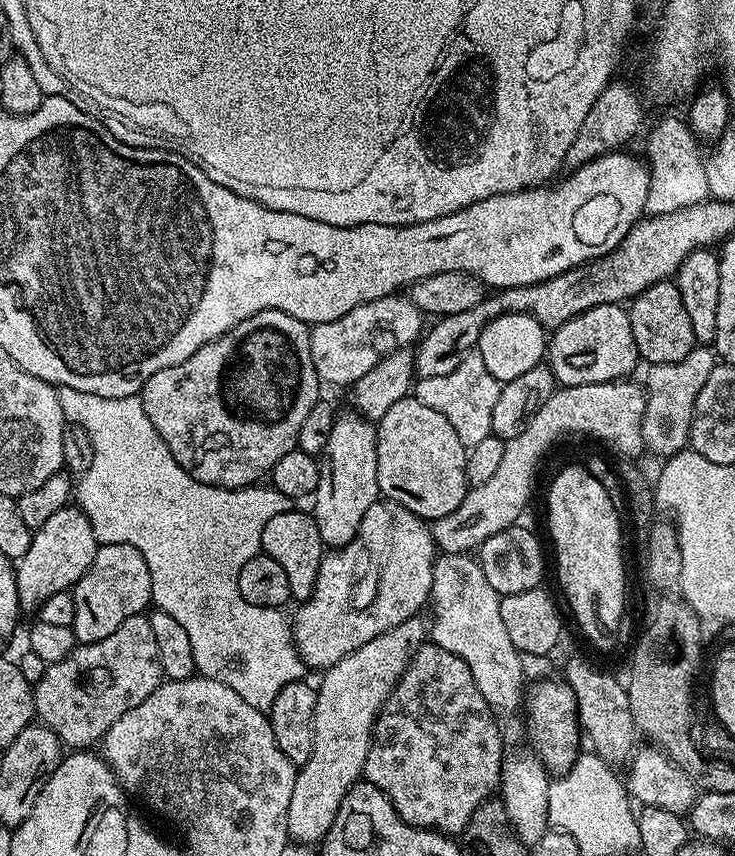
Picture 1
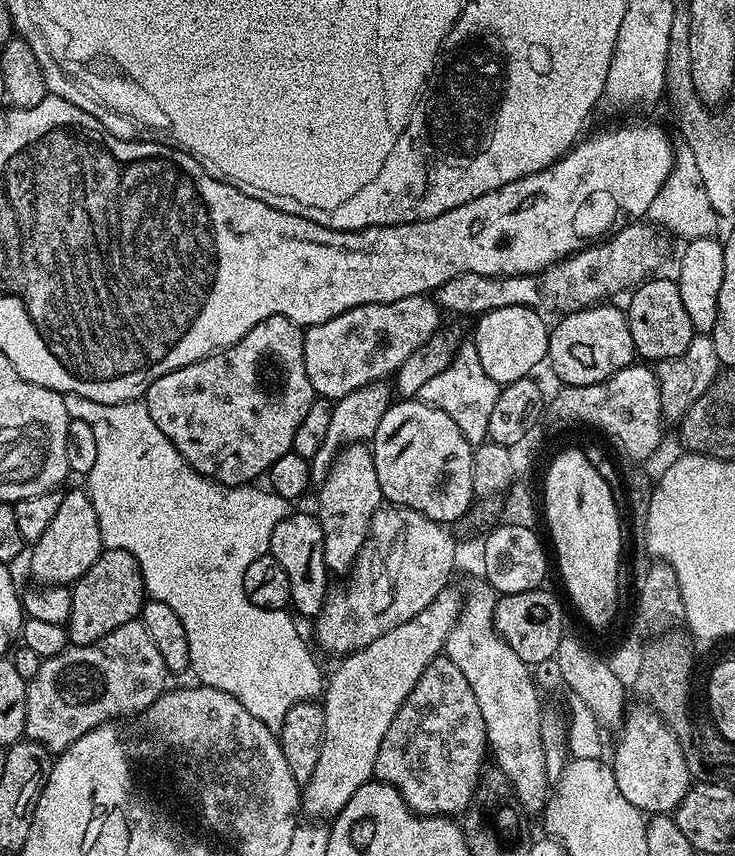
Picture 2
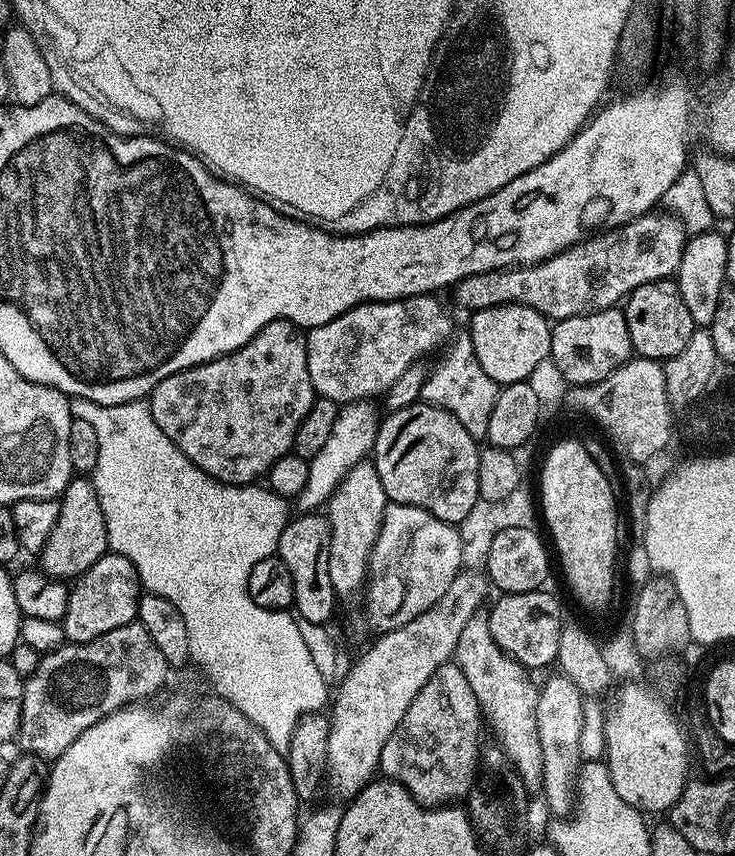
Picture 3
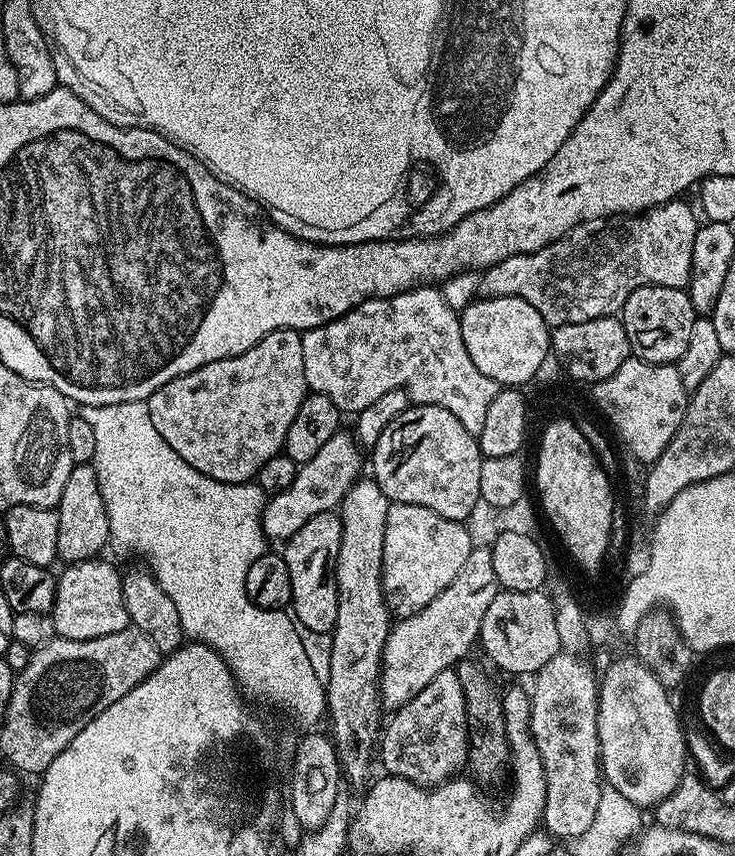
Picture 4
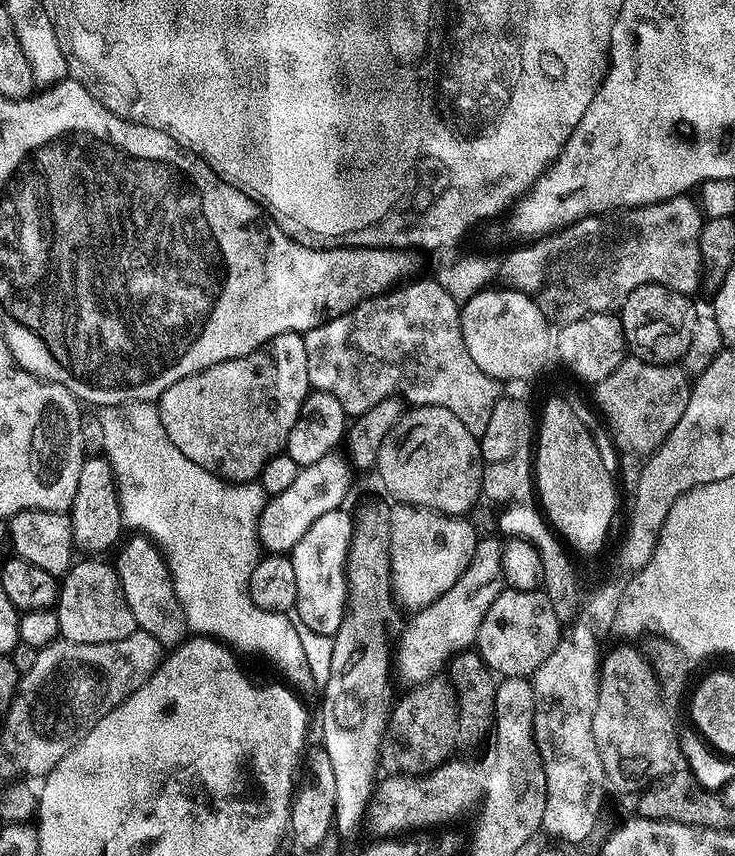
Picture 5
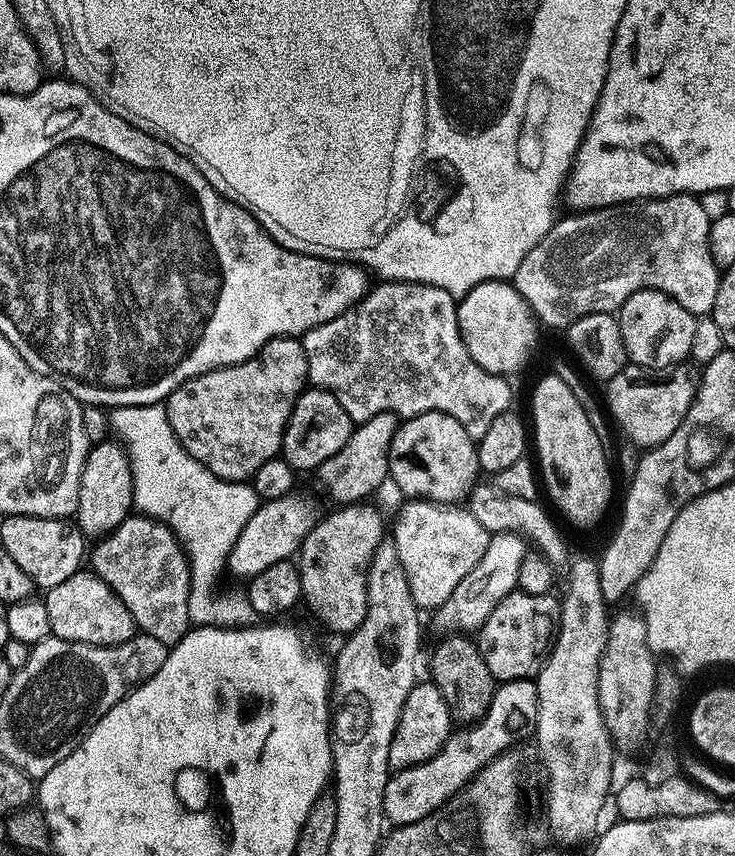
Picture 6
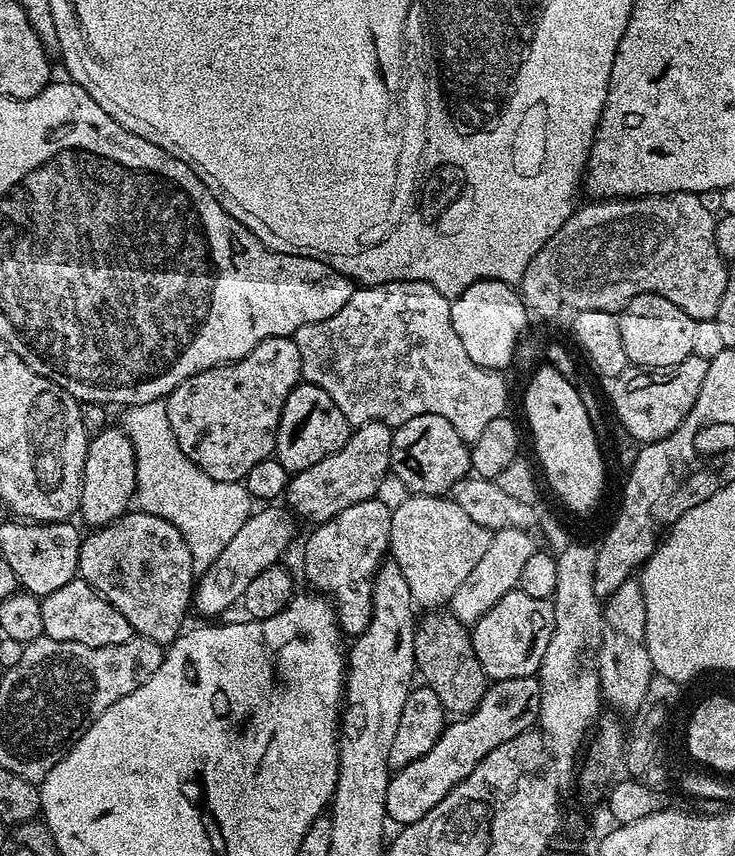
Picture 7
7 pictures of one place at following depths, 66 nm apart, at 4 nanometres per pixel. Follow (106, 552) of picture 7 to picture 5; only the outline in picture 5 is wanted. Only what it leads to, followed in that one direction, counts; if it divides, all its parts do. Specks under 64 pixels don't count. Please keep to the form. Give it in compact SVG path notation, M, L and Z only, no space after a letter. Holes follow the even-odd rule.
M132 534L132 537L126 540L119 545L120 553L116 556L116 562L114 561L114 569L117 579L120 580L122 594L134 614L137 629L150 634L150 638L160 643L161 649L171 650L176 645L184 643L190 629L182 606L176 597L168 561L156 541L145 535Z

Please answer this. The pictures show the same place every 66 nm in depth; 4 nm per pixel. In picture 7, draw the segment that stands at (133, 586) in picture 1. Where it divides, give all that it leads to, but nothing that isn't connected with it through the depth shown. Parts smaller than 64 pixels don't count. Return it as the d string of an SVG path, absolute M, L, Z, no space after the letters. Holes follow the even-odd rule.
M79 578L58 586L54 594L40 600L44 635L51 640L82 642L82 646L118 646L134 635L130 622L105 596Z

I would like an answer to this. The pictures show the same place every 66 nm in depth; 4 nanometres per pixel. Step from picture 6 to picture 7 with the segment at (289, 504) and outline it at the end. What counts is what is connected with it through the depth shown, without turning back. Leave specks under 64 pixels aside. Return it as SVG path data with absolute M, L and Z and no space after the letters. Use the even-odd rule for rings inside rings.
M264 506L261 510L253 511L247 522L230 538L230 546L218 554L211 568L199 577L198 587L194 592L195 607L205 608L208 612L223 614L228 608L233 607L243 597L246 586L250 586L250 578L258 578L262 570L269 568L271 564L281 559L280 555L288 548L292 540L292 520L294 516L291 511L280 506Z

